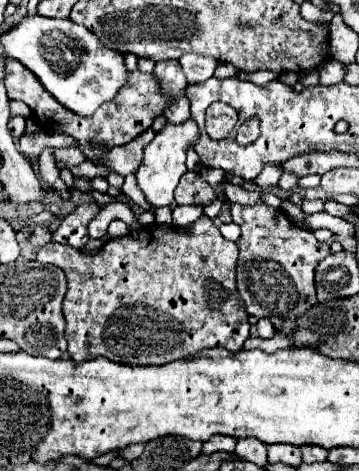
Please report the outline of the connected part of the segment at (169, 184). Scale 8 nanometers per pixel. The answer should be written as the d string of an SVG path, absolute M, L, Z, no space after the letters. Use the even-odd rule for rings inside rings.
M188 118L188 122L182 122L180 126L166 124L164 136L154 136L154 140L144 148L144 160L136 170L138 186L142 188L148 202L158 206L170 206L174 202L174 190L178 186L178 180L186 172L186 150L192 148L198 142L198 126L194 118Z

